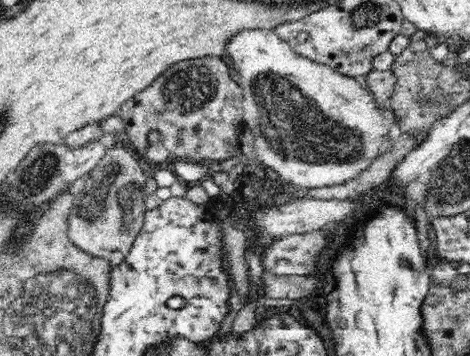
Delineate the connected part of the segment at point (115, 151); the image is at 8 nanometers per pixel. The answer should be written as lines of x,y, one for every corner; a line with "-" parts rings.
119,141
111,148
106,148
101,160
88,174
84,192
74,197
71,217
69,218
69,236
75,245
93,256
101,256
109,260
115,267
125,262
145,223
145,200
148,198
145,193
147,181
145,173
142,162
126,141

